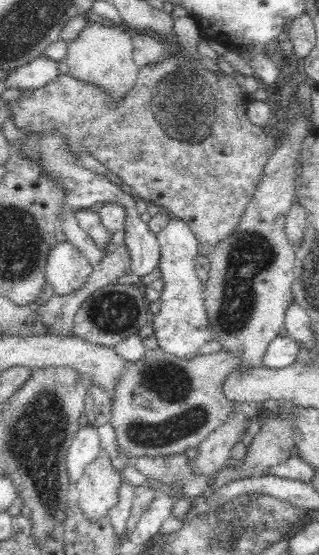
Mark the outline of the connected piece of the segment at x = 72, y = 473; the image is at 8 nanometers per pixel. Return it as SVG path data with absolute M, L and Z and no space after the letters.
M92 425L79 427L68 449L66 461L70 483L76 483L86 466L102 455L100 434Z

